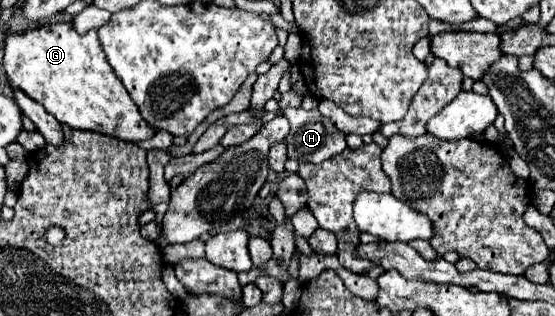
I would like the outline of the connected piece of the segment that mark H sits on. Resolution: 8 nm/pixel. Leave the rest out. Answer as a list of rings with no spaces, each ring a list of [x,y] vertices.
[[[269,99],[269,103],[265,103],[265,111],[271,111],[271,113],[281,113],[283,117],[289,119],[291,123],[291,131],[289,135],[285,137],[285,145],[287,145],[287,157],[291,159],[297,159],[301,163],[321,163],[323,159],[329,159],[333,155],[339,155],[341,151],[347,149],[347,143],[345,143],[345,133],[343,131],[337,131],[337,127],[327,119],[323,117],[317,109],[311,109],[311,111],[305,111],[305,109],[281,109],[275,99]]]

